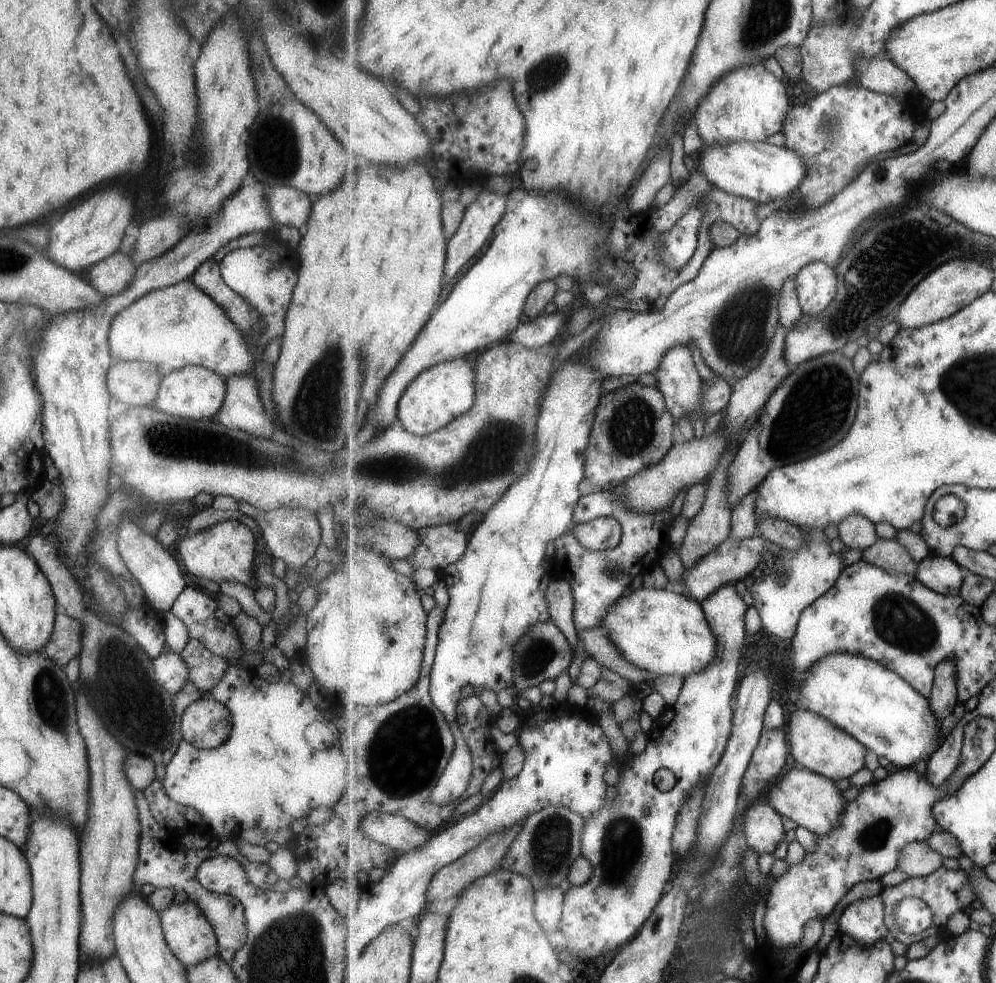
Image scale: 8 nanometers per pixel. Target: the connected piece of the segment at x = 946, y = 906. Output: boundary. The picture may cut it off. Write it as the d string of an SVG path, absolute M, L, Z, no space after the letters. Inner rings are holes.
M942 867L934 874L926 875L925 877L910 877L908 880L895 887L885 887L882 896L885 900L885 911L887 914L886 922L889 924L889 929L898 940L909 946L940 933L944 928L948 928L950 919L958 914L958 912L971 910L979 904L979 894L977 893L977 890L973 888L973 876L971 875L971 872L961 868L954 870ZM910 896L924 899L930 904L936 915L934 924L922 933L904 933L900 930L900 926L896 924L896 916L894 916L896 906L898 906L904 898L910 898Z

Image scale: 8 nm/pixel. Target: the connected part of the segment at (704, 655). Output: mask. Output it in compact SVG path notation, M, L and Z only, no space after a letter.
M643 586L632 594L623 595L601 622L608 636L634 664L654 675L682 675L702 672L717 659L718 642L707 619L703 603L666 589Z

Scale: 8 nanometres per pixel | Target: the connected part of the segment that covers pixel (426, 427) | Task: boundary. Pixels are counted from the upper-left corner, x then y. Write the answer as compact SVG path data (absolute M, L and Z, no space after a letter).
M458 357L441 362L422 372L410 385L409 390L406 391L401 400L398 416L404 428L420 436L431 435L453 423L457 418L464 416L467 412L472 411L477 403L477 366L478 364L474 366L467 357Z

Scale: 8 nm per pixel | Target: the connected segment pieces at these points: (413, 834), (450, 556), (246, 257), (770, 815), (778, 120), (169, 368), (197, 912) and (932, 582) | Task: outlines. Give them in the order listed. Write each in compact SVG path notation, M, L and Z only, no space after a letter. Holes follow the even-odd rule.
M382 811L368 814L359 830L368 841L391 846L400 854L422 848L434 836L412 819Z
M460 521L424 527L419 530L422 537L421 547L408 560L414 564L414 570L434 569L442 572L451 564L458 562L469 547L466 528L460 530Z
M278 233L265 234L261 245L236 249L228 253L220 263L220 275L224 283L238 293L258 314L261 333L257 346L265 349L271 340L280 338L285 331L285 316L292 290L298 280L296 266L299 266L299 254L296 248L288 247L286 242L278 242ZM276 234L276 236L274 236Z
M772 803L753 804L746 810L742 824L745 826L744 834L749 838L754 850L760 854L774 853L778 850L788 831L782 816Z
M764 63L748 65L737 68L729 75L723 76L710 91L701 105L697 108L696 120L699 131L707 142L706 149L710 145L721 143L722 141L742 142L742 141L766 141L770 136L784 132L786 119L790 114L794 103L788 96L788 88L776 74L773 74L764 66Z
M191 278L147 292L118 312L111 322L109 345L120 361L155 364L162 376L186 365L206 367L224 378L255 374L256 370L251 340Z
M186 901L182 905L174 902L160 914L163 933L174 956L184 964L184 966L193 967L200 964L210 957L219 956L219 944L208 919L203 912L193 902Z
M930 555L919 563L916 573L930 588L945 595L960 595L968 571L953 556Z

